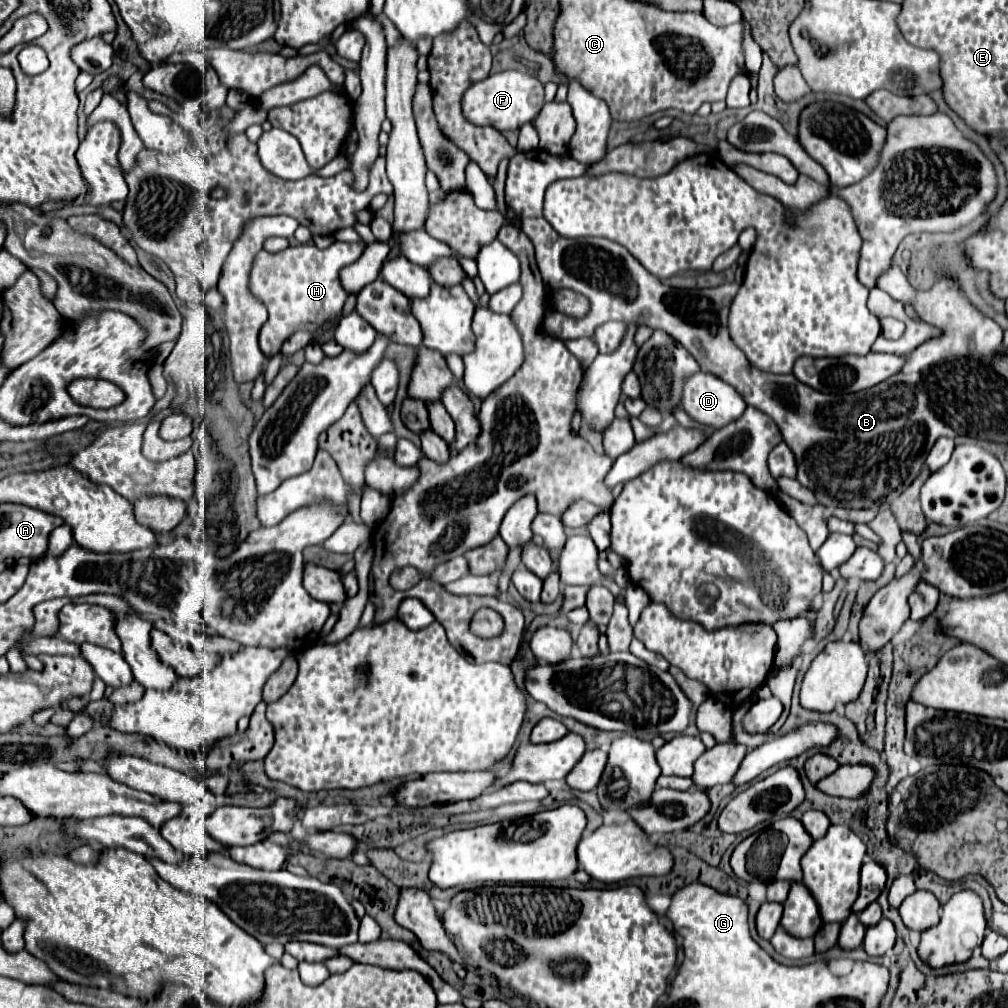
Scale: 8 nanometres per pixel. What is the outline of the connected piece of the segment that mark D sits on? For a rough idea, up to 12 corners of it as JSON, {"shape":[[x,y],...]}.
{"shape":[[713,374],[685,382],[683,410],[711,428],[737,420],[747,404]]}

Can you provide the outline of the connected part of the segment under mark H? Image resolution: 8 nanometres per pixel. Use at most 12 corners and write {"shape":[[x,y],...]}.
{"shape":[[365,246],[261,250],[249,290],[269,312],[265,356],[317,332],[347,294],[339,270]]}

